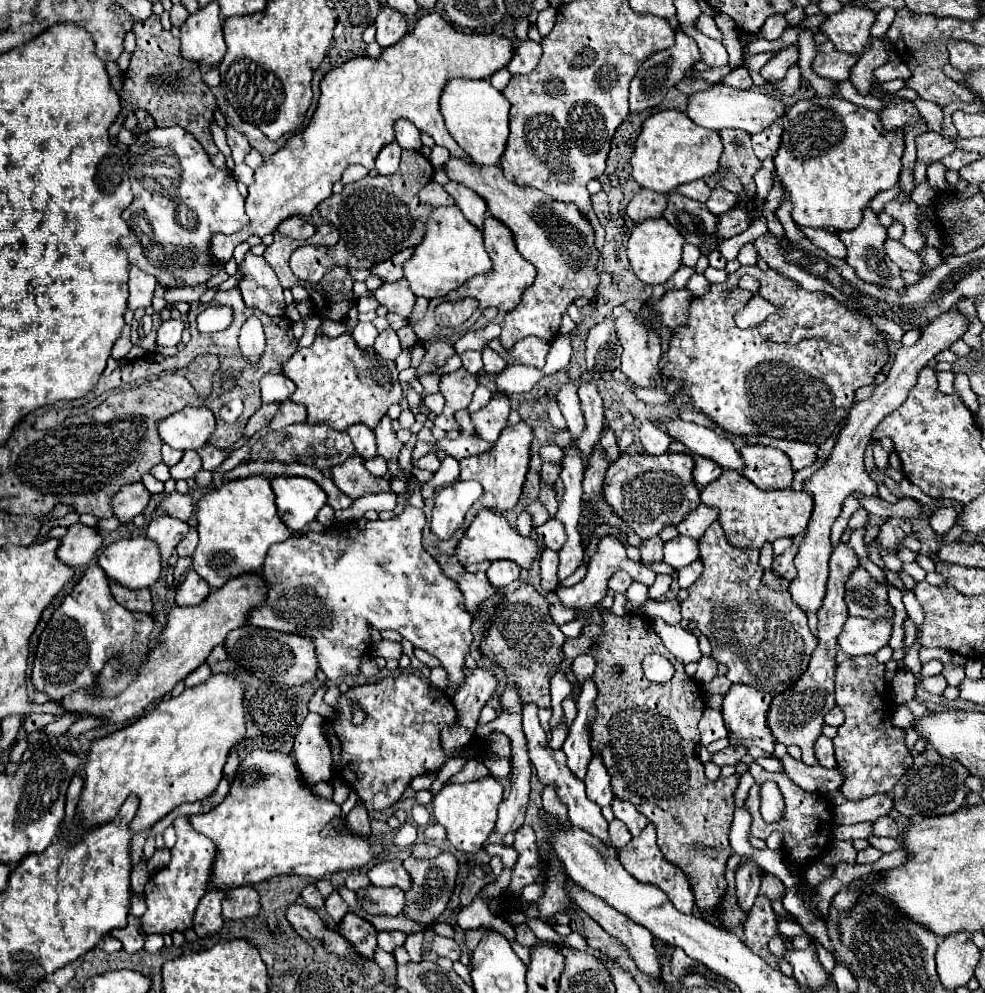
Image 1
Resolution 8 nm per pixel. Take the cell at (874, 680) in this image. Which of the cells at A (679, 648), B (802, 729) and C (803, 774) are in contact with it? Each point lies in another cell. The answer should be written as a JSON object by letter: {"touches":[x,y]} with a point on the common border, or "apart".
{"A":"apart","B":{"touches":[834,684]},"C":{"touches":[840,775]}}

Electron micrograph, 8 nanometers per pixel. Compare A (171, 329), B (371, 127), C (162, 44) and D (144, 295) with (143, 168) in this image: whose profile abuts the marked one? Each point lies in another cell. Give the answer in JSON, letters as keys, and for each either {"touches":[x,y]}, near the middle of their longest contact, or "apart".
{"A":"apart","B":{"touches":[226,233]},"C":{"touches":[197,142]},"D":{"touches":[147,272]}}

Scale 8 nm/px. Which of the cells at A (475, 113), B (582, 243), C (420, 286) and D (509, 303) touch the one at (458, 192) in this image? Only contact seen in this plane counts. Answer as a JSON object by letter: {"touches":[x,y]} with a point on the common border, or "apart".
{"A":"apart","B":{"touches":[474,191]},"C":{"touches":[467,218]},"D":{"touches":[483,221]}}

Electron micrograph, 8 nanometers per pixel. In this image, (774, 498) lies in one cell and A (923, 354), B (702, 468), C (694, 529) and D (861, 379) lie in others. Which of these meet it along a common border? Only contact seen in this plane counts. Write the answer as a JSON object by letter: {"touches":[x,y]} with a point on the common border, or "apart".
{"A":{"touches":[812,508]},"B":{"touches":[713,480]},"C":{"touches":[712,506]},"D":"apart"}

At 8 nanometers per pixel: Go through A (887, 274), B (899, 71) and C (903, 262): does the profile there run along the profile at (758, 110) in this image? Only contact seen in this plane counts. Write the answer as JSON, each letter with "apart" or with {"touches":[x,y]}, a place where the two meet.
{"A":"apart","B":"apart","C":"apart"}

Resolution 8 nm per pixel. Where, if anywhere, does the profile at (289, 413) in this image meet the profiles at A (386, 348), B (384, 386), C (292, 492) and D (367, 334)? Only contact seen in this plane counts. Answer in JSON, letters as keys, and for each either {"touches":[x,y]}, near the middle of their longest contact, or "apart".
{"A":"apart","B":{"touches":[301,404]},"C":"apart","D":"apart"}

